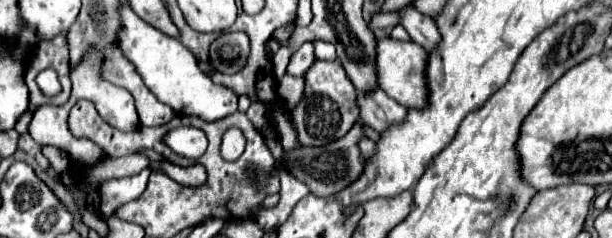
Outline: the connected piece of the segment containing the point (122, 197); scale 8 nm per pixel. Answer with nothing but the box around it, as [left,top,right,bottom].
[99,169,151,221]

